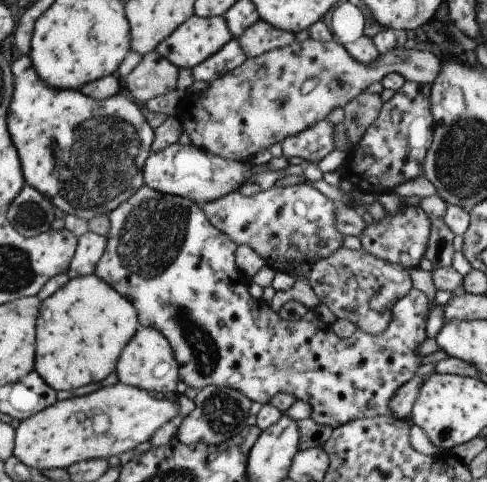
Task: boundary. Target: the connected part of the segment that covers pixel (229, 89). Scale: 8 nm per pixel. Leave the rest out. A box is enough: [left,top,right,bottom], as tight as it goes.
[177,36,441,162]

